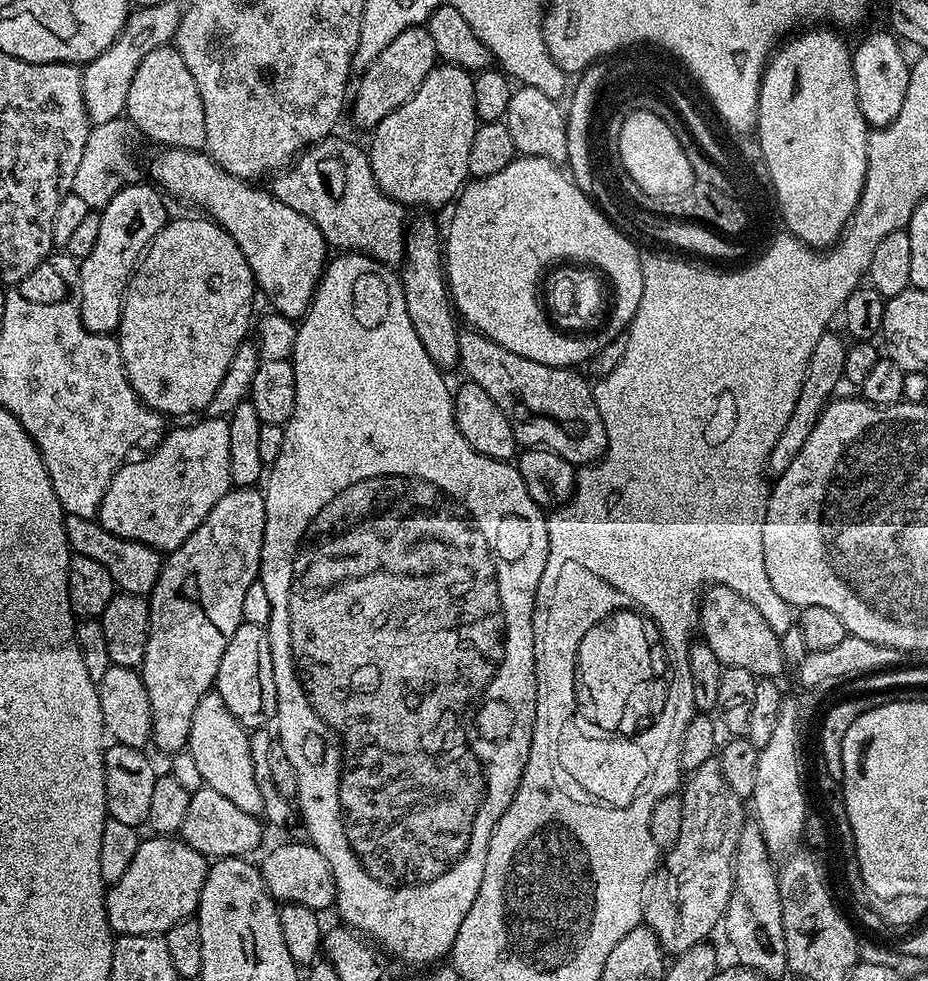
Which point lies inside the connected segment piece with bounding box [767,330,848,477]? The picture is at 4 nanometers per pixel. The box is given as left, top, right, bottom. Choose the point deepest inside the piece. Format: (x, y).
(825, 371)

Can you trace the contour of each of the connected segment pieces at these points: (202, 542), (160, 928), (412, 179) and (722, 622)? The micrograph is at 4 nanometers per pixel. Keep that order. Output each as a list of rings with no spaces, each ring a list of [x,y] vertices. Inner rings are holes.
[[[233,487],[225,496],[218,498],[214,510],[206,514],[202,526],[178,546],[178,550],[167,553],[157,576],[156,584],[147,597],[150,614],[150,634],[146,642],[144,661],[138,669],[145,684],[152,711],[151,743],[157,744],[167,754],[185,751],[194,722],[198,702],[206,693],[213,691],[218,662],[226,654],[228,640],[234,638],[234,630],[242,622],[242,601],[246,586],[257,583],[260,575],[260,555],[266,530],[266,502],[259,487]]]
[[[152,834],[141,839],[138,850],[134,854],[134,862],[130,862],[126,874],[118,878],[107,889],[104,905],[108,911],[108,924],[113,933],[121,936],[154,936],[163,934],[174,926],[174,922],[182,922],[189,919],[195,913],[200,904],[202,886],[208,877],[210,867],[209,857],[203,856],[198,850],[194,850],[183,839],[173,838],[168,834]]]
[[[441,63],[435,68],[431,68],[426,74],[426,78],[422,82],[422,86],[418,86],[418,90],[406,102],[402,102],[402,106],[398,106],[398,110],[394,110],[390,114],[386,114],[386,118],[382,118],[382,122],[378,122],[375,128],[371,129],[372,145],[367,145],[366,151],[368,161],[370,162],[370,170],[374,174],[376,184],[380,191],[384,192],[391,200],[396,200],[399,204],[420,208],[416,210],[432,210],[428,208],[440,208],[443,204],[451,205],[453,201],[459,197],[466,181],[469,179],[468,163],[470,162],[470,145],[474,134],[476,133],[477,118],[474,110],[474,82],[472,81],[473,73],[460,68],[458,65]]]
[[[713,584],[703,593],[698,630],[702,640],[714,650],[715,657],[721,660],[724,668],[750,670],[750,674],[754,674],[757,678],[779,677],[779,672],[786,668],[778,633],[772,629],[766,618],[762,618],[762,614],[755,606],[734,590],[728,589],[726,585]]]

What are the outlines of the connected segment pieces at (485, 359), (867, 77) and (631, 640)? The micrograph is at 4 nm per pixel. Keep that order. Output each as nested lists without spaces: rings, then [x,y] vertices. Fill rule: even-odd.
[[[475,330],[461,331],[459,367],[464,368],[471,383],[482,386],[498,402],[514,430],[517,445],[550,450],[573,466],[595,464],[607,450],[606,426],[592,397],[593,385],[583,375],[580,377],[579,371],[522,358],[522,354],[498,346],[498,342]]]
[[[891,31],[874,32],[866,37],[860,45],[851,49],[852,69],[854,70],[854,90],[858,92],[858,110],[862,110],[862,118],[869,129],[884,128],[902,110],[902,102],[906,102],[906,86],[910,82],[910,60],[904,57],[901,41]]]
[[[639,611],[613,612],[611,624],[603,623],[603,628],[591,631],[584,648],[580,652],[580,664],[584,664],[584,679],[592,688],[592,696],[596,696],[597,713],[601,724],[616,728],[620,722],[620,712],[624,712],[624,700],[636,684],[644,676],[648,676],[648,651],[653,648],[652,640],[648,640],[648,632],[644,629],[646,620]]]

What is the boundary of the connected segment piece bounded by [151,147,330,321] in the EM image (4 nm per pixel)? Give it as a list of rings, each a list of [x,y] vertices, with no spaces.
[[[165,147],[160,153],[162,153],[161,156],[156,156],[152,160],[153,178],[151,177],[151,179],[155,181],[155,183],[159,185],[159,187],[163,189],[163,191],[167,193],[169,197],[171,197],[170,195],[177,196],[177,198],[180,200],[186,200],[192,204],[197,204],[197,206],[200,208],[205,208],[205,210],[209,212],[205,213],[207,213],[207,215],[211,217],[215,223],[219,224],[221,228],[224,228],[226,230],[226,234],[230,234],[230,238],[234,238],[234,242],[238,246],[238,250],[242,250],[242,254],[250,266],[252,277],[254,277],[256,280],[257,289],[259,289],[263,295],[264,292],[266,295],[268,295],[268,300],[270,303],[272,303],[271,307],[275,309],[275,311],[279,312],[281,316],[299,321],[311,306],[312,296],[316,293],[316,288],[320,285],[320,281],[324,274],[324,269],[330,259],[330,245],[328,241],[325,240],[322,230],[318,230],[318,226],[314,226],[314,222],[310,222],[310,218],[306,218],[306,214],[298,214],[298,210],[290,210],[290,206],[286,206],[286,202],[278,202],[278,198],[272,195],[271,191],[264,189],[263,192],[263,190],[260,189],[260,186],[253,186],[247,180],[240,180],[236,176],[226,174],[226,172],[218,167],[218,165],[214,163],[213,160],[208,156],[207,151],[188,151],[186,149]]]

